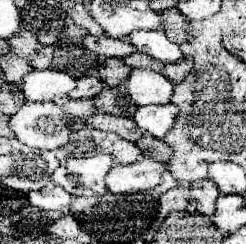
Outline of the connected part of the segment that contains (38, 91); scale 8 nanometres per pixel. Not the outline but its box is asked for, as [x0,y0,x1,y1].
[18,70,76,102]

